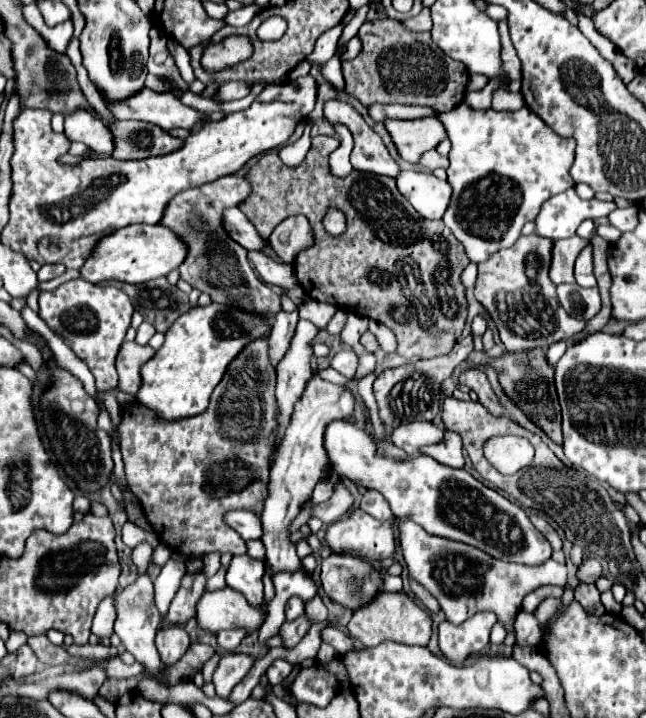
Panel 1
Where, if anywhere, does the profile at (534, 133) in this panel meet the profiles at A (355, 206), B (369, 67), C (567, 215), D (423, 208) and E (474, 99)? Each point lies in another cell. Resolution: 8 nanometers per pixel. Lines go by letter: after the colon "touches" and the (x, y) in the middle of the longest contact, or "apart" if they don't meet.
A: touches (456, 239)
B: touches (450, 109)
C: touches (551, 197)
D: touches (450, 197)
E: touches (475, 107)

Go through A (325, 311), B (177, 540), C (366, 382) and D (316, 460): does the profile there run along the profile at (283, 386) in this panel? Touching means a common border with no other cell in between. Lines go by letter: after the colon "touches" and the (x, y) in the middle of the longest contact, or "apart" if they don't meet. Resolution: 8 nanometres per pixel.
A: touches (311, 322)
B: touches (277, 403)
C: apart
D: touches (294, 404)

